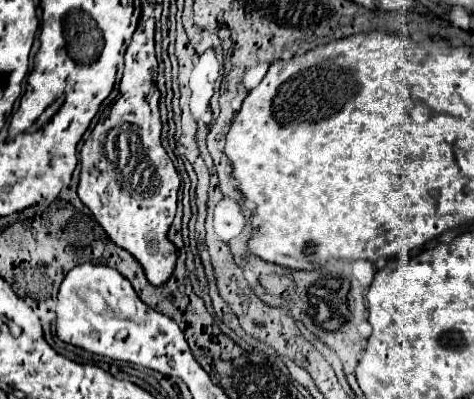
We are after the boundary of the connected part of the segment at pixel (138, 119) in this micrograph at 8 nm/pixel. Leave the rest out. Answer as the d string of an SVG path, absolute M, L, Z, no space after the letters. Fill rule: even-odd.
M139 25L131 45L125 53L125 71L121 77L119 95L109 105L97 127L87 139L87 147L81 147L81 181L79 181L79 199L91 209L97 223L107 231L111 241L115 241L119 247L129 251L145 269L147 279L153 285L163 285L175 267L175 247L167 239L167 231L175 217L175 203L177 203L177 191L181 185L181 179L161 147L161 119L159 119L159 89L157 89L157 59L153 51L153 33L155 25Z

